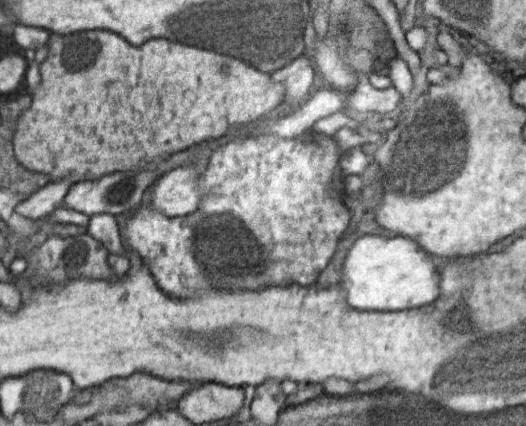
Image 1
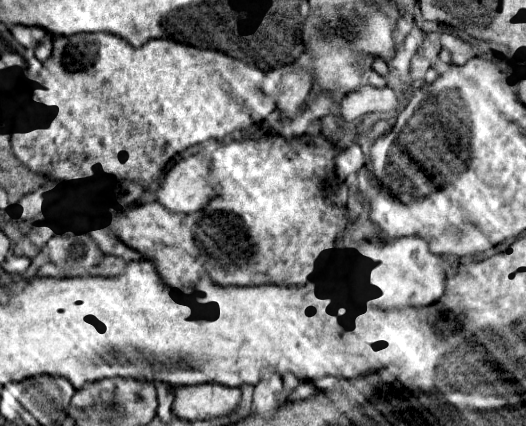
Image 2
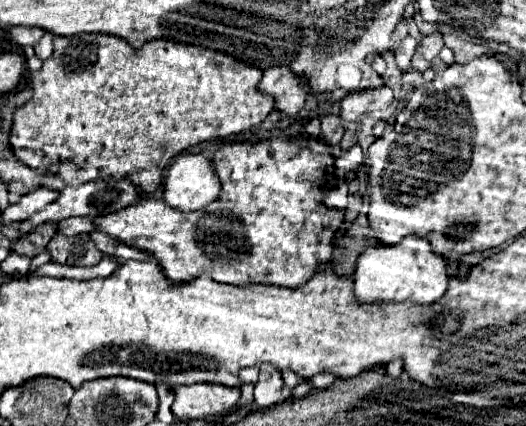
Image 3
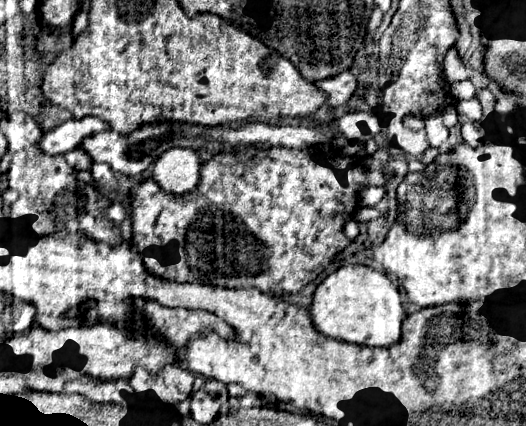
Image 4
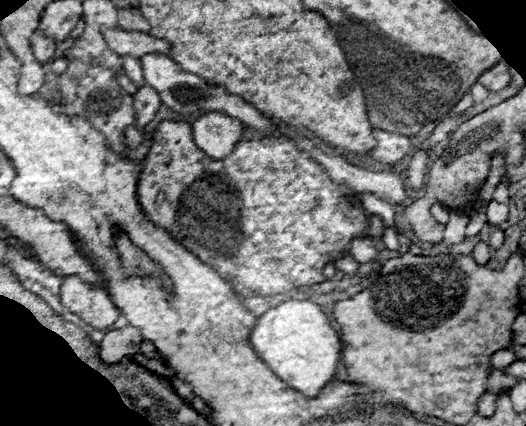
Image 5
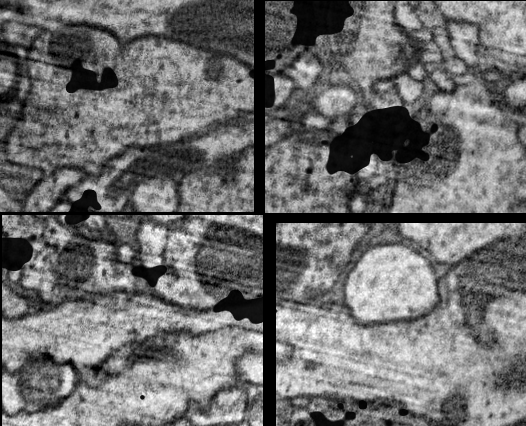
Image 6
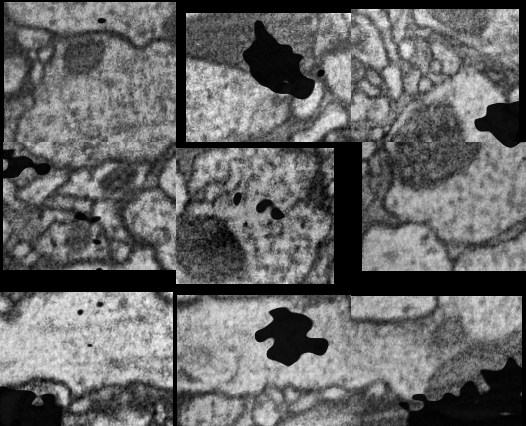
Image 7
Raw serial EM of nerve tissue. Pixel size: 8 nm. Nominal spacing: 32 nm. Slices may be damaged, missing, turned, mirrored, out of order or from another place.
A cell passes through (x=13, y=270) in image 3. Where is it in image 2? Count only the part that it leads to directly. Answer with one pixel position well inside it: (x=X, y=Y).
(x=16, y=265)

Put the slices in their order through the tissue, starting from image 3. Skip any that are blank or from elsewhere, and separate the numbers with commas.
3, 2, 7, 1, 5, 4, 6

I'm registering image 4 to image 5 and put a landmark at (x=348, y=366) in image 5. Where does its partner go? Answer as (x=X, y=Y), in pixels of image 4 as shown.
(x=416, y=299)

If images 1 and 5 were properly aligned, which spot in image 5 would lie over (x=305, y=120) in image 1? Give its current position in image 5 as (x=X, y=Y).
(x=360, y=183)

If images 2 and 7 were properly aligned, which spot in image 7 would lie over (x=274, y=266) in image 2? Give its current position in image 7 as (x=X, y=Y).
(x=257, y=272)

